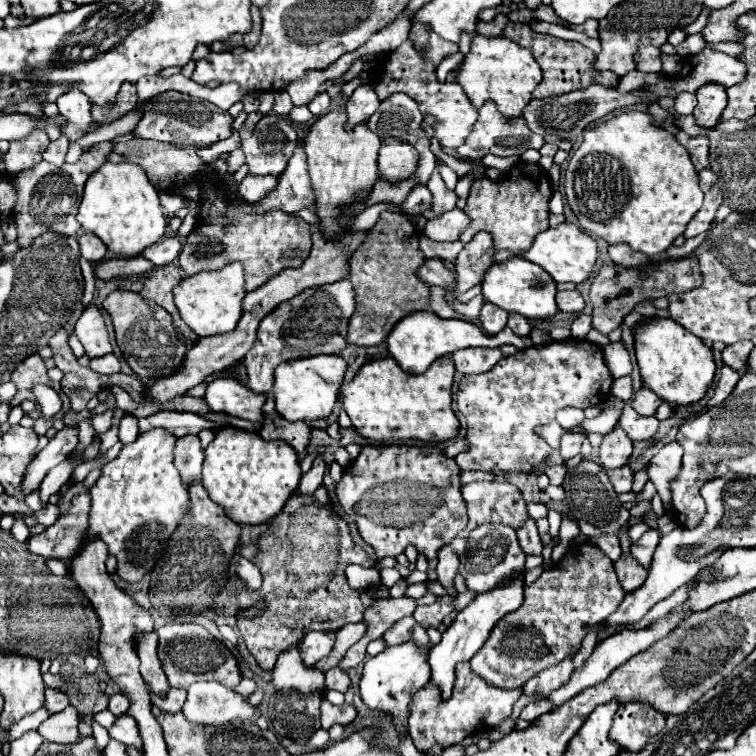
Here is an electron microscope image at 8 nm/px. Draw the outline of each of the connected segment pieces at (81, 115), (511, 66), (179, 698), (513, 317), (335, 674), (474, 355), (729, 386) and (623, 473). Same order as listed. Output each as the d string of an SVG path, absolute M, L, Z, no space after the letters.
M67 90L59 100L57 100L59 112L65 116L67 124L63 128L63 134L69 138L69 142L75 142L83 138L91 130L91 104L83 92Z
M473 36L471 50L465 56L463 64L459 66L457 82L469 96L471 104L479 110L487 100L495 102L499 112L507 118L521 118L523 108L531 102L531 92L537 88L541 82L541 68L531 56L529 50L521 48L519 44L513 44L509 38L499 36L499 38L483 38L483 36Z
M171 688L168 692L168 698L159 698L151 692L151 702L154 706L170 714L175 714L182 709L186 696L186 690Z
M509 314L509 322L507 326L513 330L513 332L519 332L519 336L527 336L531 332L531 324L527 318L523 318L521 314Z
M331 668L331 670L327 670L324 674L325 686L327 686L329 690L347 692L347 690L351 688L351 680L349 680L349 676L347 676L343 670L339 670L339 668Z
M467 348L453 352L455 368L461 374L483 374L503 358L499 348Z
M723 366L721 368L721 378L719 378L719 382L717 382L717 386L715 386L715 396L709 400L709 408L711 406L717 406L717 404L721 404L731 392L733 392L733 388L735 388L735 384L739 382L739 374L733 370L733 368L729 368L729 366Z
M621 466L621 468L615 468L615 470L607 470L607 476L613 484L613 490L617 494L621 492L629 492L631 490L631 484L633 484L633 472L629 466Z

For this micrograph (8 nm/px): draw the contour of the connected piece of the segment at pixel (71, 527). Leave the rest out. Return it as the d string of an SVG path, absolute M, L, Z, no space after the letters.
M83 490L81 494L73 496L69 510L63 512L53 526L29 538L27 542L29 552L39 554L43 558L57 558L63 562L69 562L71 558L75 558L83 546L79 542L77 528L87 528L89 502L91 502L89 490Z

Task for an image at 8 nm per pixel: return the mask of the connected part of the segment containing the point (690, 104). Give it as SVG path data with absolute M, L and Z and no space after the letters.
M683 92L683 94L679 94L679 96L675 98L675 110L677 110L679 114L691 114L695 106L697 106L697 98L695 98L695 94Z

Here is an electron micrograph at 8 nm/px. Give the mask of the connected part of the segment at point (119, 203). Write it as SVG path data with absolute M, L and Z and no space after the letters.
M105 162L99 172L95 172L83 190L79 204L77 220L87 232L93 232L101 238L109 252L117 258L135 258L151 244L159 242L165 232L167 218L159 206L159 194L147 180L147 174L141 166L121 162Z

